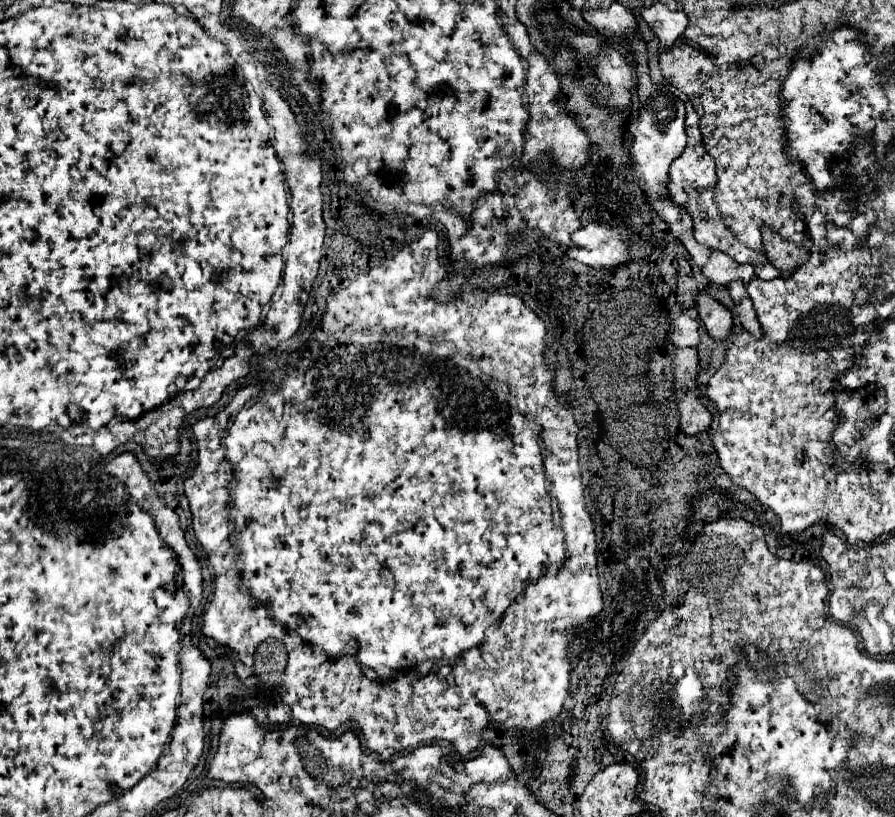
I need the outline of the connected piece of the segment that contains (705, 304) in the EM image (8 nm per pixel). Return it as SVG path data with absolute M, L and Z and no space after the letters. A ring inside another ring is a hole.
M698 294L696 296L696 310L698 310L698 316L710 336L714 336L716 340L724 340L730 334L732 314L728 308L724 308L720 302L716 302L712 296Z

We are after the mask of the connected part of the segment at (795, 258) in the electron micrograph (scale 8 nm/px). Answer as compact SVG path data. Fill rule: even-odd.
M762 224L760 232L762 232L762 246L764 246L764 252L766 252L768 260L782 274L790 276L794 272L794 268L804 264L804 260L808 258L808 248L796 246L788 240L782 240L782 236L778 236L778 232L766 228L766 224Z

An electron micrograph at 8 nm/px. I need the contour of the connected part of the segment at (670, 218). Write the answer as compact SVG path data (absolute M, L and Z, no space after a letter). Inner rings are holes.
M636 40L628 44L630 52L634 52L636 56L636 72L638 72L638 102L642 104L642 112L640 112L640 118L638 120L632 120L630 122L630 132L634 136L634 146L630 150L630 172L634 176L634 180L640 184L648 204L652 210L656 210L656 214L668 224L668 230L686 246L686 250L692 254L694 262L698 266L704 266L704 262L708 260L710 256L710 248L708 246L702 246L694 240L694 234L692 234L692 218L686 210L674 206L670 200L668 200L668 190L666 190L666 184L668 184L668 168L672 164L674 158L678 158L686 146L686 130L684 130L684 102L676 96L668 96L664 92L662 86L656 86L652 84L650 76L648 76L648 58L646 58L646 44L642 40ZM664 108L672 108L672 114L666 122L656 122L656 112L664 110Z

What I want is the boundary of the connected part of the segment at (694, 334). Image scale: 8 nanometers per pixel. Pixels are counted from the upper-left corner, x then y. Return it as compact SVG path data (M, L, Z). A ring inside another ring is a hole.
M680 314L674 320L674 332L672 332L672 340L674 346L698 346L700 336L698 336L698 322L686 314Z

